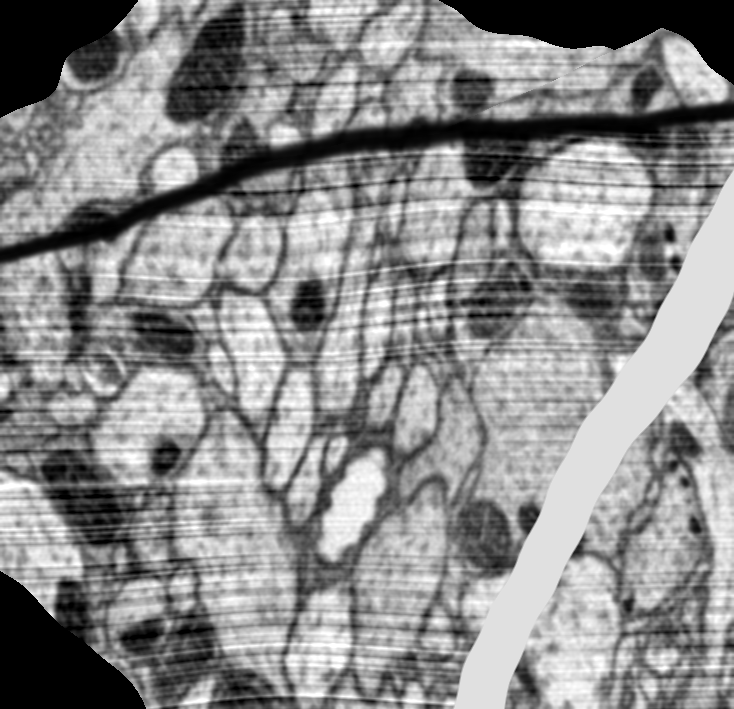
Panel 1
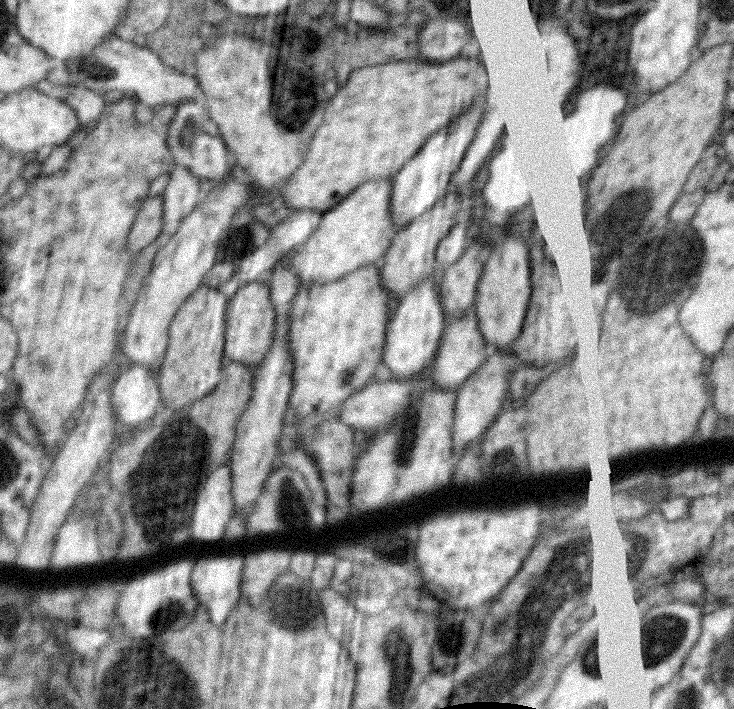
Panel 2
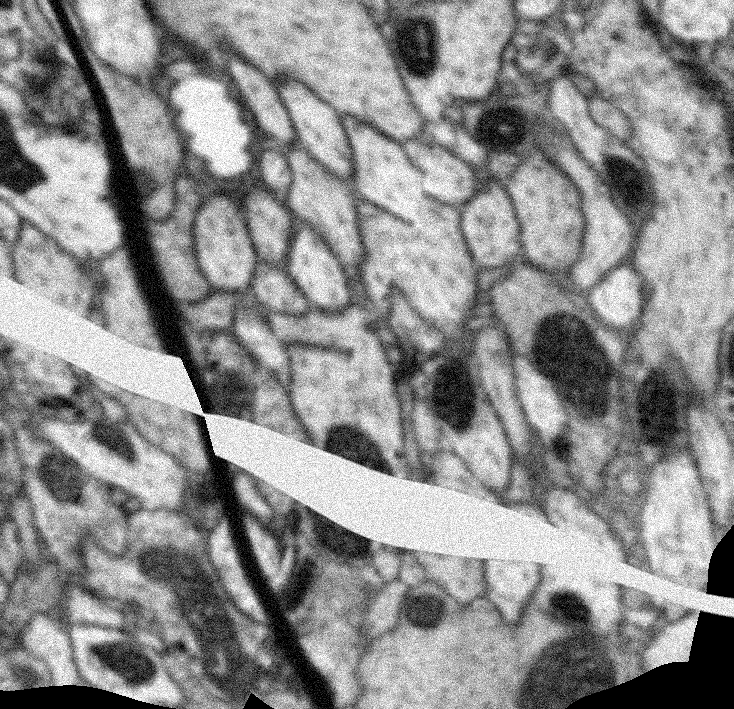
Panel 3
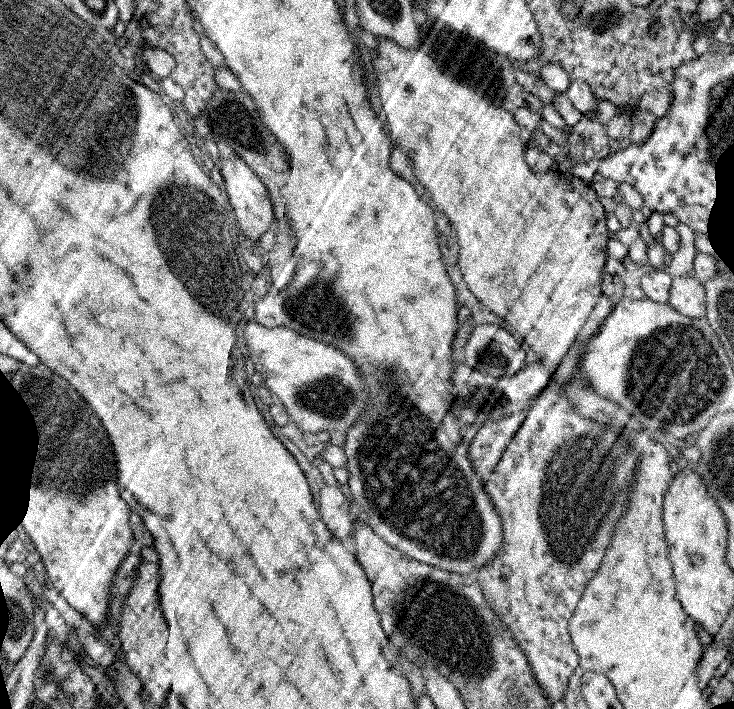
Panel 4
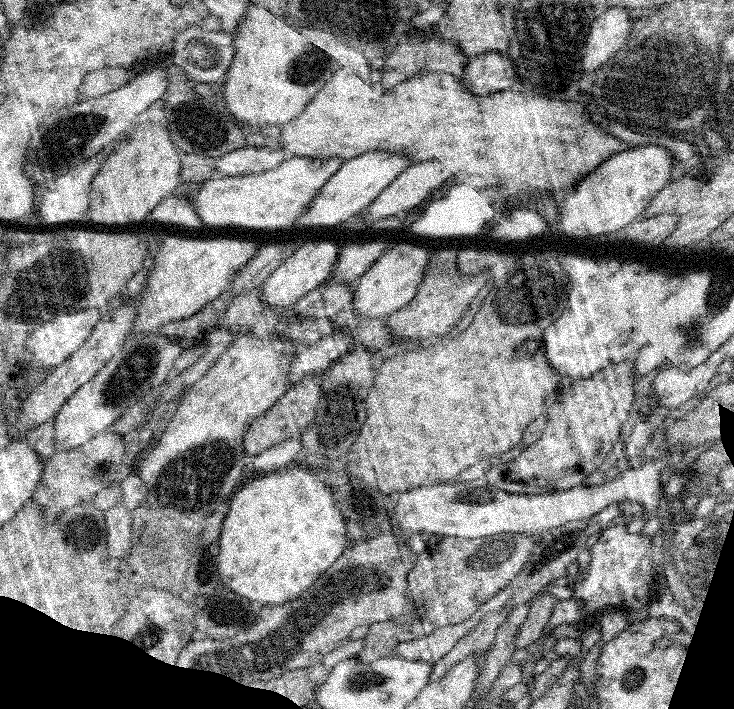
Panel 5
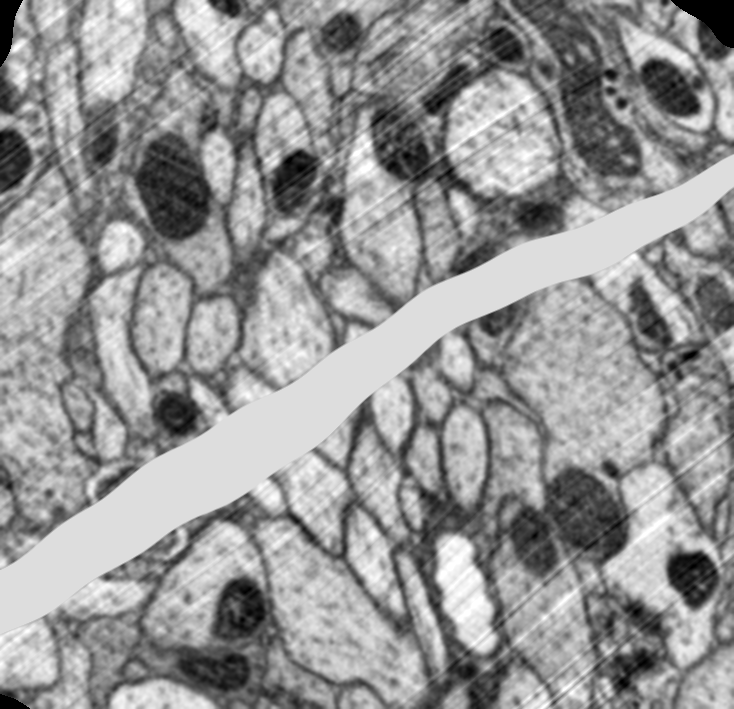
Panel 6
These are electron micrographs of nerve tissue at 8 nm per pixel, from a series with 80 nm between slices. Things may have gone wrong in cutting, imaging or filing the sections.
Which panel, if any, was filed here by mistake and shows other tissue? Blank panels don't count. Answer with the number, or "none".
4

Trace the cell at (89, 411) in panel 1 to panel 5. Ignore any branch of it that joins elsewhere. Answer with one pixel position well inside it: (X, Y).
(224, 0)

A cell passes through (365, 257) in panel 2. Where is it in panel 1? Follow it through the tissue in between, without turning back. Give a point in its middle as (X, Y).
(255, 347)

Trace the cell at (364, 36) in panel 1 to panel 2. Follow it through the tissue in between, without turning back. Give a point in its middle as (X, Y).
(214, 579)

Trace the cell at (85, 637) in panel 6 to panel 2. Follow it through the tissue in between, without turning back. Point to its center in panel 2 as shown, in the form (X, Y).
(176, 44)

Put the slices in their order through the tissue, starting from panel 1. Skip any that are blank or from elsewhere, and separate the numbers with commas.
1, 5, 3, 6, 2

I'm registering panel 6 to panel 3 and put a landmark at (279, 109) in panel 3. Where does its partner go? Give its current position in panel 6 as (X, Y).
(399, 569)

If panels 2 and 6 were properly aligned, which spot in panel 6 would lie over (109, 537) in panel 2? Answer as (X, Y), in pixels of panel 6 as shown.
(129, 124)

